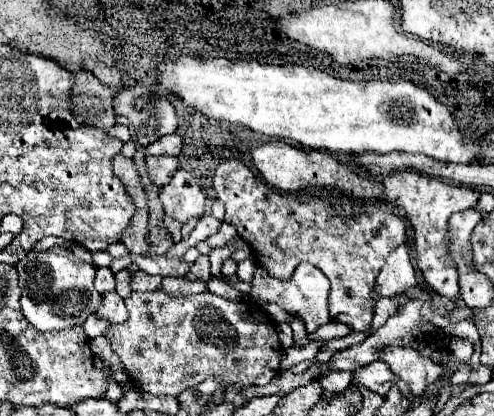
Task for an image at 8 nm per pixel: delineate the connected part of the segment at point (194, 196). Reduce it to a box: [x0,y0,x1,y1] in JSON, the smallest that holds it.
[160,170,204,243]

